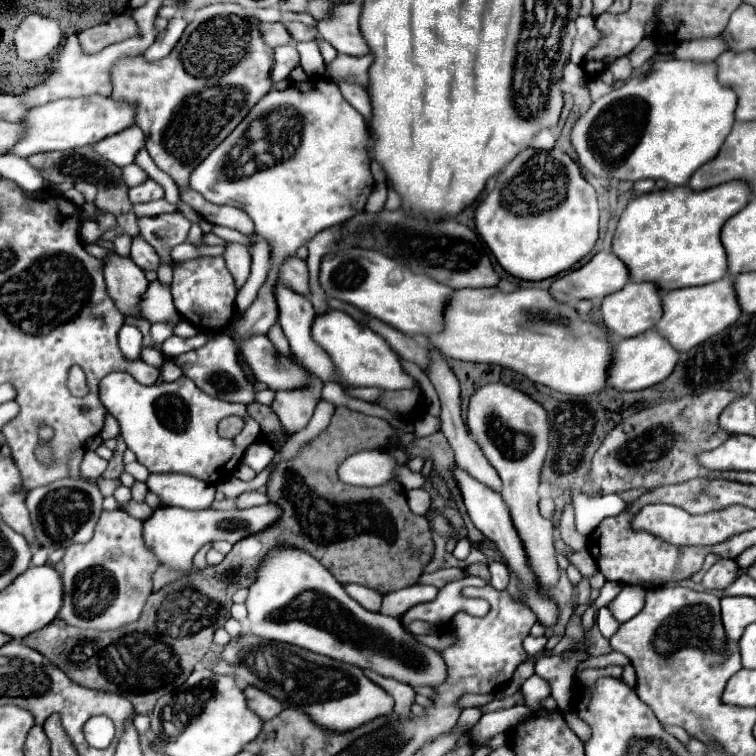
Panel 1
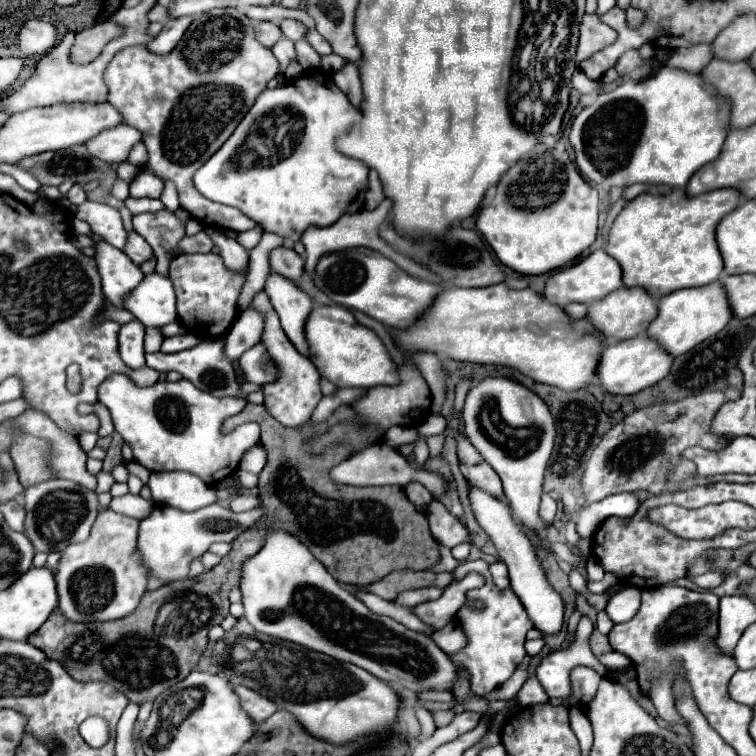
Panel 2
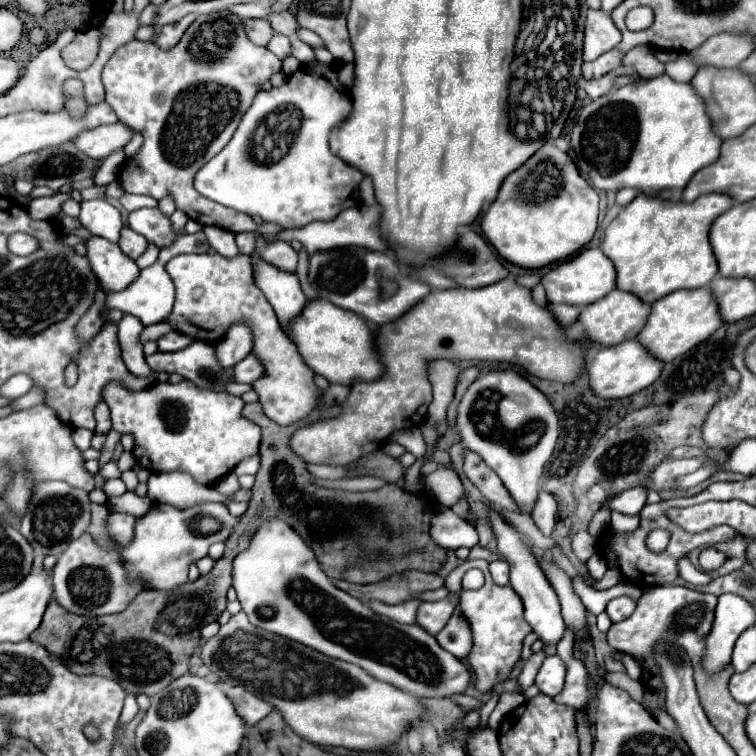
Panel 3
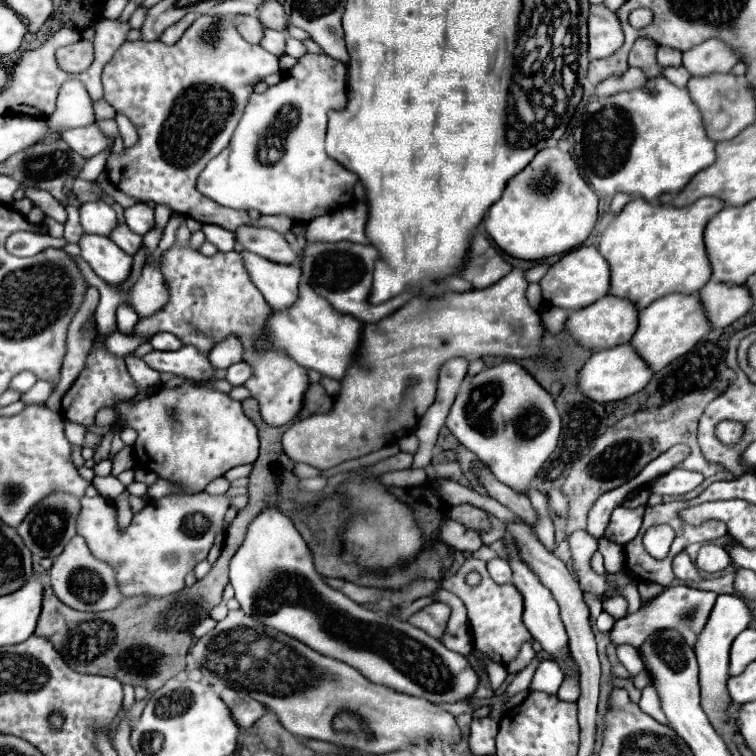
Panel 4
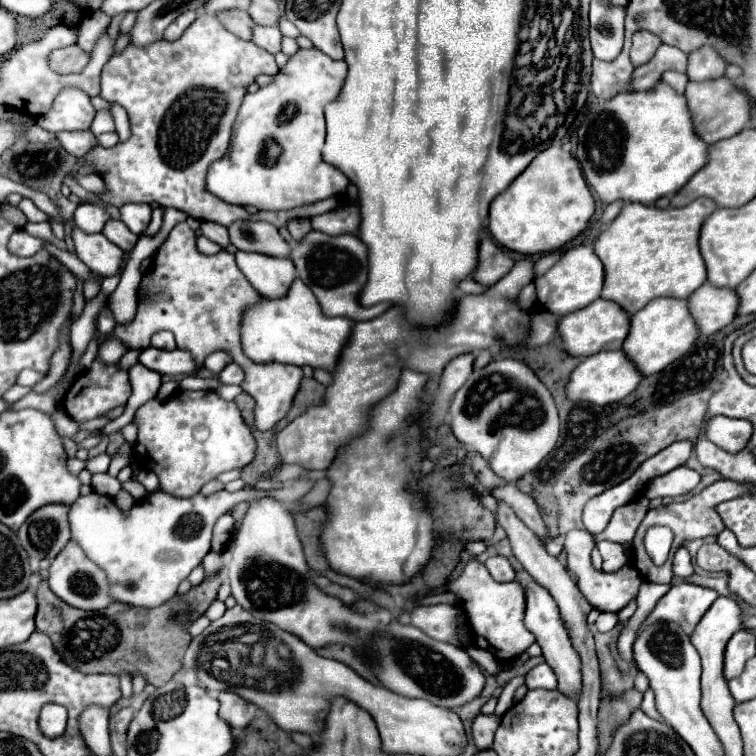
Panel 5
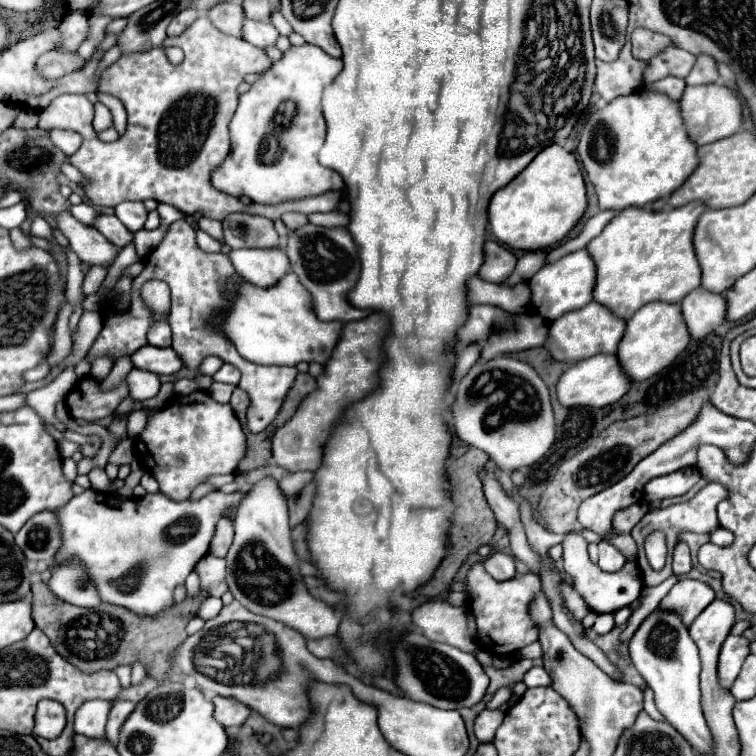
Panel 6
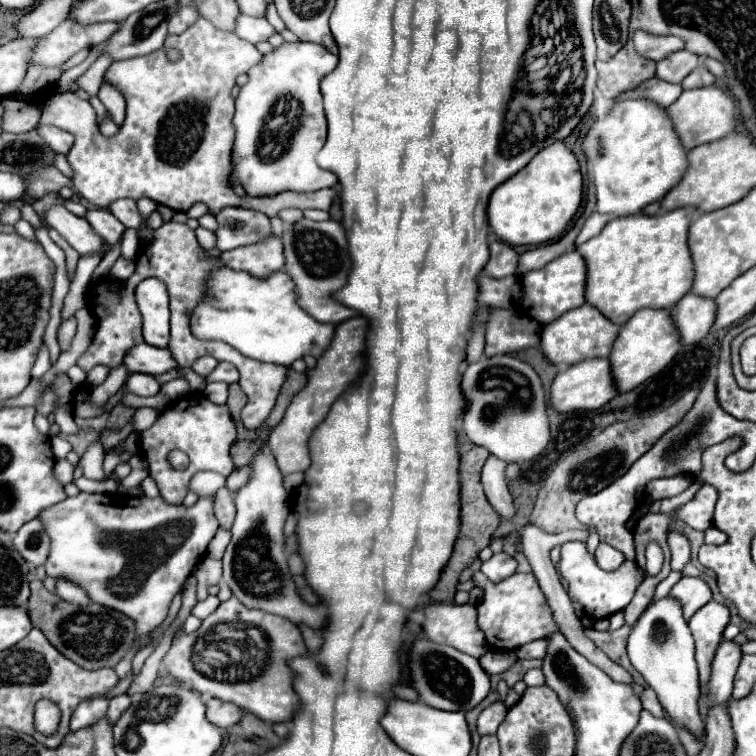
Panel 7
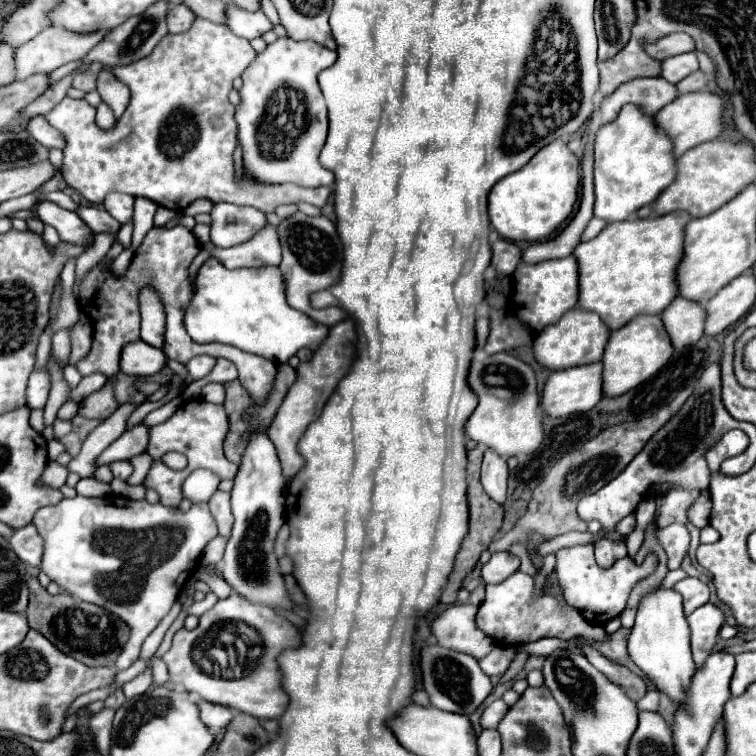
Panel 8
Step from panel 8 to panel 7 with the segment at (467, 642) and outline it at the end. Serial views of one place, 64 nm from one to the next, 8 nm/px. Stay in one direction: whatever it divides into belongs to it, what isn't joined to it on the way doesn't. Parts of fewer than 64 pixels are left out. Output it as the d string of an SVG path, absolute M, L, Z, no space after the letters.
M432 602L424 606L422 632L428 640L448 644L460 652L480 658L486 654L484 634L476 624L474 606L456 606L452 602Z

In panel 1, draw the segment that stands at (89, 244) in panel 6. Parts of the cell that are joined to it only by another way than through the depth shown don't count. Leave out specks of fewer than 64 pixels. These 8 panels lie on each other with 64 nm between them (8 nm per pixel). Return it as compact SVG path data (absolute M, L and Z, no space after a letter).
M114 254L110 262L104 264L104 278L116 308L124 316L144 318L140 314L140 302L148 286L144 272L132 260Z

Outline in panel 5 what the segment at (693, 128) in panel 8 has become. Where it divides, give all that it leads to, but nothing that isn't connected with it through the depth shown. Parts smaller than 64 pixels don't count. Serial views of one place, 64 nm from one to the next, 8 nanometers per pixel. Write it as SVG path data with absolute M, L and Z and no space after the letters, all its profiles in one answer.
M720 76L718 80L704 80L704 82L688 82L686 86L688 106L694 116L694 128L702 140L714 144L724 138L732 138L734 134L742 132L752 116L752 106L748 94L738 88L730 78Z

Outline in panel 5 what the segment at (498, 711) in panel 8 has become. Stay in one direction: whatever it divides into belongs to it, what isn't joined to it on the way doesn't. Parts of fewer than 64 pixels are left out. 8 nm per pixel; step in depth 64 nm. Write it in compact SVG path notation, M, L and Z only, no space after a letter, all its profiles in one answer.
M479 714L474 718L472 724L472 736L474 736L474 744L478 750L488 750L492 748L494 742L494 732L499 727L501 717L496 714Z

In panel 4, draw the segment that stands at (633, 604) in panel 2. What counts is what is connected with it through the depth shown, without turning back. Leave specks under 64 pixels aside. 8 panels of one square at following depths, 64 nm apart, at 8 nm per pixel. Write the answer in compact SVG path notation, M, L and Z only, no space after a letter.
M616 594L616 596L610 596L610 598L604 598L604 610L614 618L614 620L620 620L628 614L628 602Z

